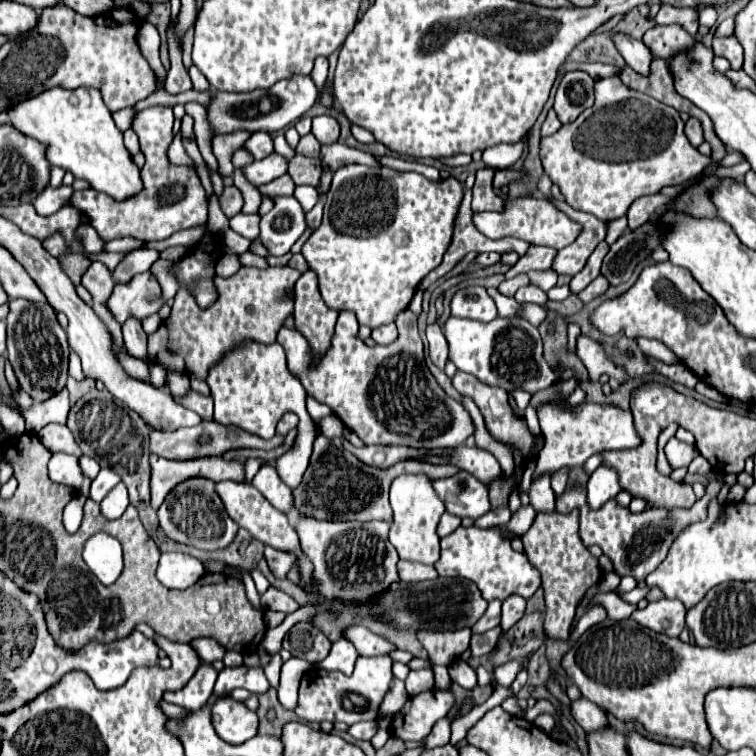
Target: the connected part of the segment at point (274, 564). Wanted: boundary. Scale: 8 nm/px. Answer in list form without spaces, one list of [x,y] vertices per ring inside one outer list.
[[[266,546],[266,550],[264,550],[264,558],[266,558],[272,574],[274,574],[278,580],[286,578],[286,574],[290,572],[290,568],[292,568],[292,564],[294,564],[292,554],[282,552],[282,550],[276,550],[276,548],[270,548],[270,546]]]

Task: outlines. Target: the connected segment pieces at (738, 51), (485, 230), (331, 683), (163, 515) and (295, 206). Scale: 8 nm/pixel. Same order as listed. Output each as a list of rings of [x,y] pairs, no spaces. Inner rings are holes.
[[[730,36],[730,38],[714,38],[712,48],[714,48],[714,54],[724,56],[724,58],[730,62],[730,66],[732,66],[734,70],[742,68],[744,50],[742,50],[738,38],[734,38],[734,36]]]
[[[520,198],[514,202],[506,200],[506,212],[472,212],[474,226],[488,238],[520,238],[528,244],[540,244],[540,246],[552,246],[556,250],[562,250],[564,246],[572,244],[580,232],[580,226],[572,222],[566,214],[556,210],[546,198]]]
[[[364,658],[356,660],[356,668],[350,676],[344,672],[328,672],[328,670],[308,670],[300,682],[300,696],[296,714],[306,722],[346,722],[356,724],[362,720],[376,720],[380,704],[390,690],[392,682],[392,658]]]
[[[204,476],[188,478],[174,486],[174,490],[164,498],[162,506],[158,508],[158,522],[164,530],[164,534],[172,540],[192,544],[202,550],[218,550],[226,548],[238,530],[238,526],[228,518],[224,504],[216,492],[216,482]]]
[[[294,196],[274,198],[274,208],[260,220],[260,240],[270,256],[286,254],[304,230],[304,210]]]

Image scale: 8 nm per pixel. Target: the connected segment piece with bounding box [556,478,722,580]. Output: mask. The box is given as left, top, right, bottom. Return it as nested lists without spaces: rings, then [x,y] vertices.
[[[712,478],[706,486],[706,494],[696,500],[690,510],[644,510],[640,514],[632,514],[630,510],[618,506],[614,500],[608,500],[600,510],[592,510],[586,506],[586,490],[570,490],[558,496],[558,508],[580,508],[580,538],[586,546],[600,546],[602,552],[612,560],[614,572],[618,576],[632,576],[636,580],[644,580],[668,554],[672,538],[688,524],[706,520],[708,504],[718,496],[722,488],[720,478]]]

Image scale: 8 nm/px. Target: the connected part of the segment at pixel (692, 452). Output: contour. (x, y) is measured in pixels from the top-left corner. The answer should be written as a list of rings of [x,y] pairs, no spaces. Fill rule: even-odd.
[[[672,438],[672,440],[666,444],[664,452],[666,452],[666,458],[668,458],[668,462],[672,464],[672,468],[688,466],[688,464],[698,456],[698,450],[696,450],[694,446],[688,446],[688,444],[684,444],[684,442],[676,440],[676,438]]]

